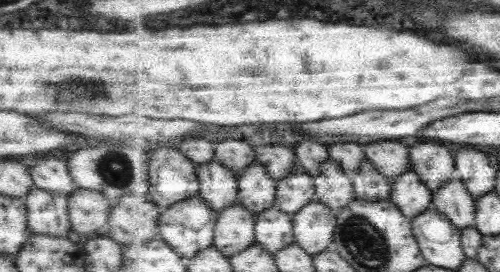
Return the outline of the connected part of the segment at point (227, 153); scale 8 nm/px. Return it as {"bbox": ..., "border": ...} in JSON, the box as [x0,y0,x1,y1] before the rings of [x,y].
{"bbox":[216,139,259,178],"border":[[[244,139],[219,140],[216,148],[216,160],[227,164],[232,168],[238,178],[242,177],[248,169],[259,158],[256,146]]]}

